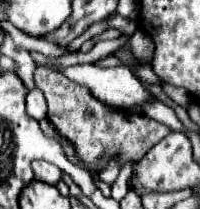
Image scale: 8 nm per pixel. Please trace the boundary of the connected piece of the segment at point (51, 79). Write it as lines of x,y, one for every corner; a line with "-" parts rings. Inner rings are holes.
37,67
35,83
45,93
47,99
47,119
57,127
57,131
75,145
79,159
91,167
105,169
111,155
119,155
121,165
127,161
139,161
155,143
171,133
171,129
147,115
127,113
123,109
111,109
99,103
87,87
73,83
63,73
51,71
47,67

